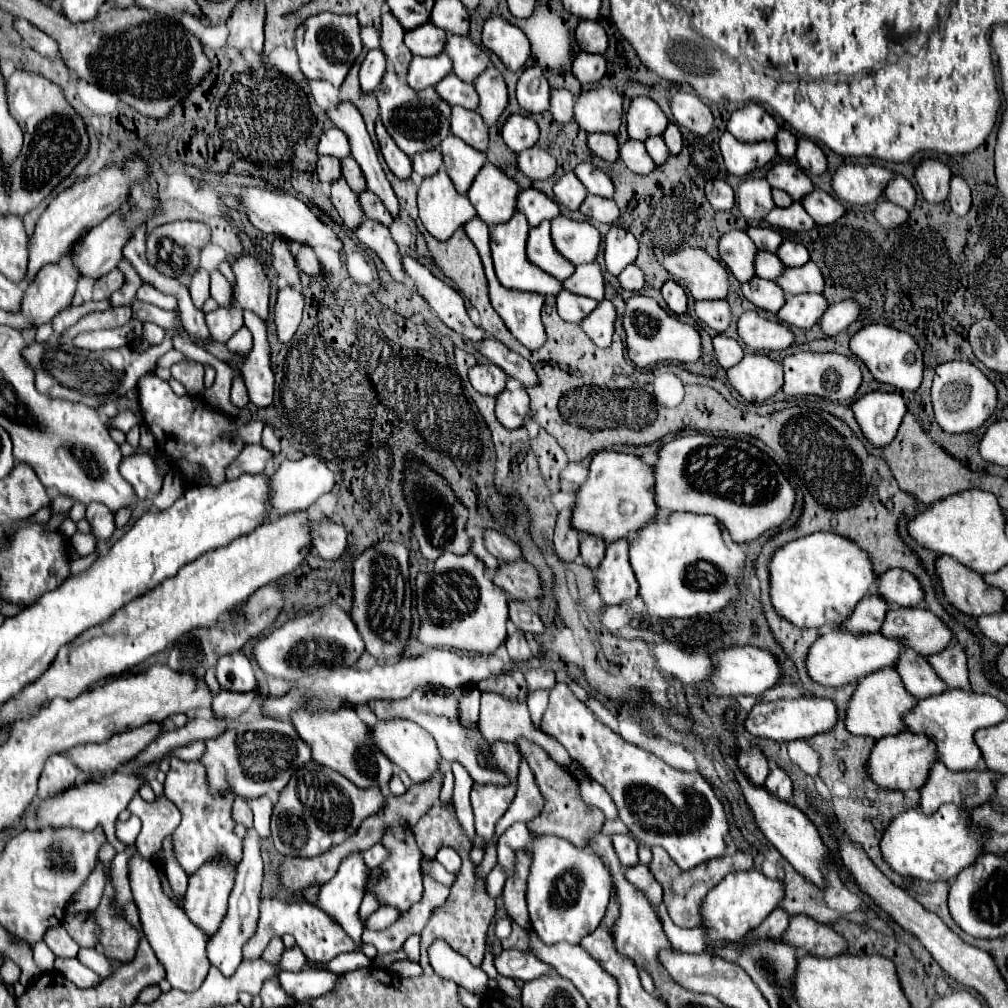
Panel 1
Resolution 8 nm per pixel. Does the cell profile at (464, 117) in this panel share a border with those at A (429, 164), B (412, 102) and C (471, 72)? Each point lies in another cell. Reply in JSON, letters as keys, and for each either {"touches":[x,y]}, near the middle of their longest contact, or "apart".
{"A":"apart","B":{"touches":[449,120]},"C":"apart"}

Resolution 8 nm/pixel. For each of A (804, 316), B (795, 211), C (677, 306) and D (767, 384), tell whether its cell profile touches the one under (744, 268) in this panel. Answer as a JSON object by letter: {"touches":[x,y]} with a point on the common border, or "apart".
{"A":"apart","B":"apart","C":"apart","D":"apart"}

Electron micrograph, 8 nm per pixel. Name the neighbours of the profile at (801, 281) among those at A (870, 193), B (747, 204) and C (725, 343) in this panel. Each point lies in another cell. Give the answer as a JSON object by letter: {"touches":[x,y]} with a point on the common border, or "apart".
{"A":"apart","B":"apart","C":"apart"}

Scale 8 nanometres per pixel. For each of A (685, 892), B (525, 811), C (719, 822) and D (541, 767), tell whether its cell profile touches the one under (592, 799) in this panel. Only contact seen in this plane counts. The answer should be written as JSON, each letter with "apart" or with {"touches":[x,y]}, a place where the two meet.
{"A":"apart","B":"apart","C":{"touches":[607,793]},"D":{"touches":[580,797]}}

